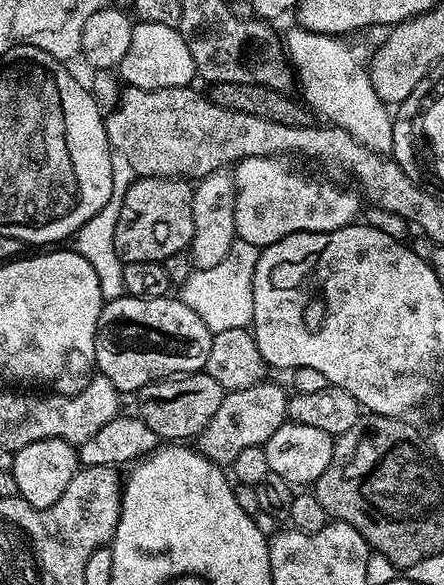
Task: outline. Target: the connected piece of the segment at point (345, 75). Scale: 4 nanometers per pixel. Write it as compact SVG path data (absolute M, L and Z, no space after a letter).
M293 29L286 36L284 34L284 54L293 67L297 89L302 89L301 101L315 115L323 114L329 125L344 128L344 132L360 140L360 144L372 152L389 155L394 148L392 110L380 100L380 96L376 96L369 69L358 63L357 56L342 43L345 41L341 37Z

